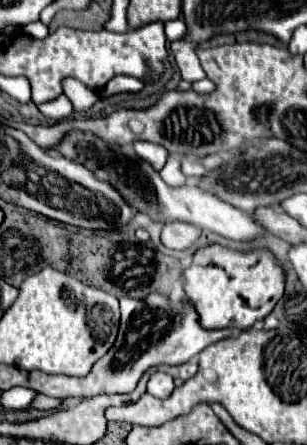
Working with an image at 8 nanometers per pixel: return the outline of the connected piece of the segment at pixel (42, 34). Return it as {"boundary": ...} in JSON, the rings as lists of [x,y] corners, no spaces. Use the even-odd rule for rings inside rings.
{"boundary":[[[35,21],[35,23],[29,23],[29,27],[23,27],[23,33],[33,39],[45,39],[49,31],[47,31],[47,25],[43,25],[41,21]]]}

